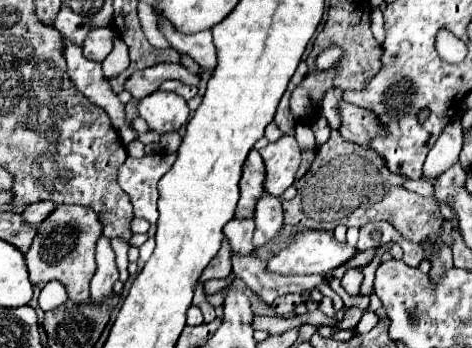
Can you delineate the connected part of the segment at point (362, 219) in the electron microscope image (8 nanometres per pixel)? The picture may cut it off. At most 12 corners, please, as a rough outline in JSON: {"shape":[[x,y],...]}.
{"shape":[[337,129],[317,147],[285,225],[333,231],[389,221],[437,241],[431,279],[453,267],[433,199]]}

